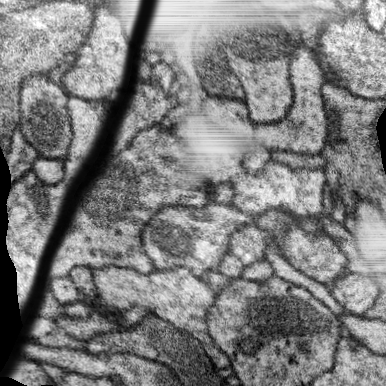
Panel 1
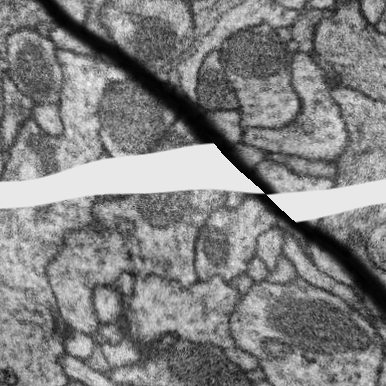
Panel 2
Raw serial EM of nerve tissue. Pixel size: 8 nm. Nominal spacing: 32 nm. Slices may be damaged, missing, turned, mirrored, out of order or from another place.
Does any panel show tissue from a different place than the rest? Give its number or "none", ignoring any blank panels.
none

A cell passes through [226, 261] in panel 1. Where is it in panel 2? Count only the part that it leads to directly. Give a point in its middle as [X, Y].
[258, 272]

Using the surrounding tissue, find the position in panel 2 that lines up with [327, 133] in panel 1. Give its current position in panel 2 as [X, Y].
[350, 142]

